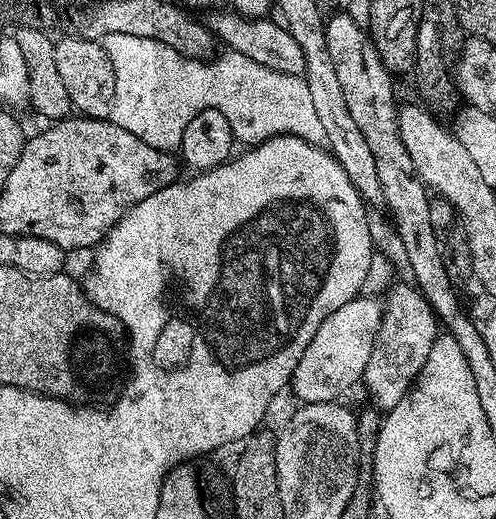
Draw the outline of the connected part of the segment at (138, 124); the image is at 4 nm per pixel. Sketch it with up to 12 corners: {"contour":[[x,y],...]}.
{"contour":[[109,34],[109,118],[176,151],[204,110],[238,143],[328,147],[300,74]]}

